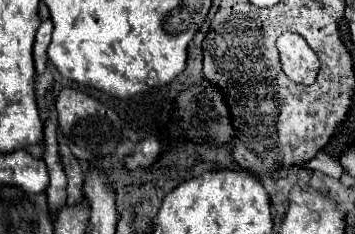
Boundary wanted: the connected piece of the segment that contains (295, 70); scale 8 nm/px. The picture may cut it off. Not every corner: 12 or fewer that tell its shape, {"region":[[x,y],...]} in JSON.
{"region":[[299,34],[279,36],[281,70],[297,84],[315,82],[319,62]]}

